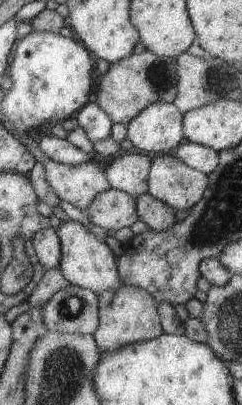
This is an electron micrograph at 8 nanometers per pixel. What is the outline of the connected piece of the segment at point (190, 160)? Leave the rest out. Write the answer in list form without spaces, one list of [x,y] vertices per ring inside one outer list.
[[[182,143],[178,145],[172,155],[183,165],[196,169],[198,172],[204,173],[208,176],[219,163],[218,152],[210,147],[205,147],[196,143]]]

